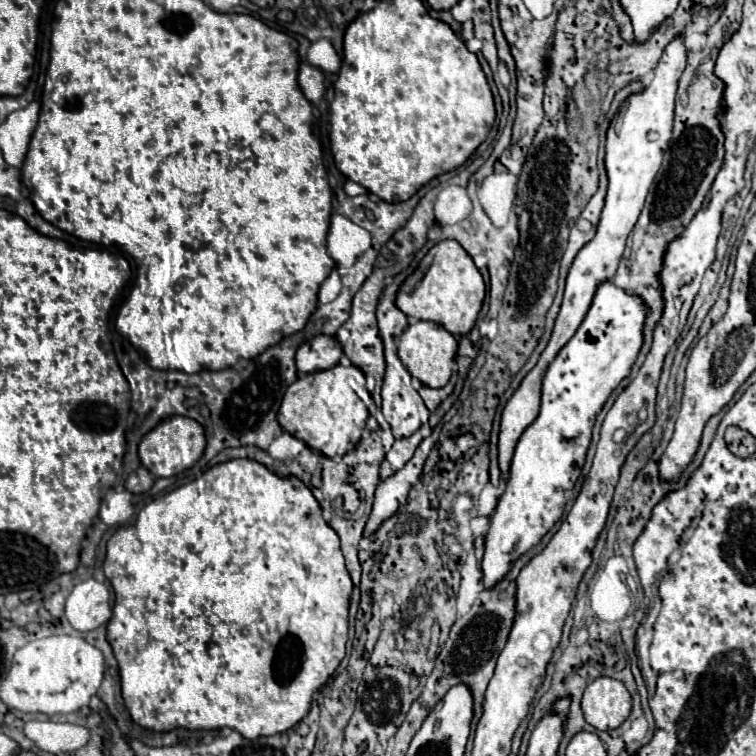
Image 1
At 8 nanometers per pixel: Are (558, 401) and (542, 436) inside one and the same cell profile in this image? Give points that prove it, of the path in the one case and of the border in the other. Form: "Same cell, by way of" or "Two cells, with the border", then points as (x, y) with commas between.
Same cell, by way of (552, 437)

